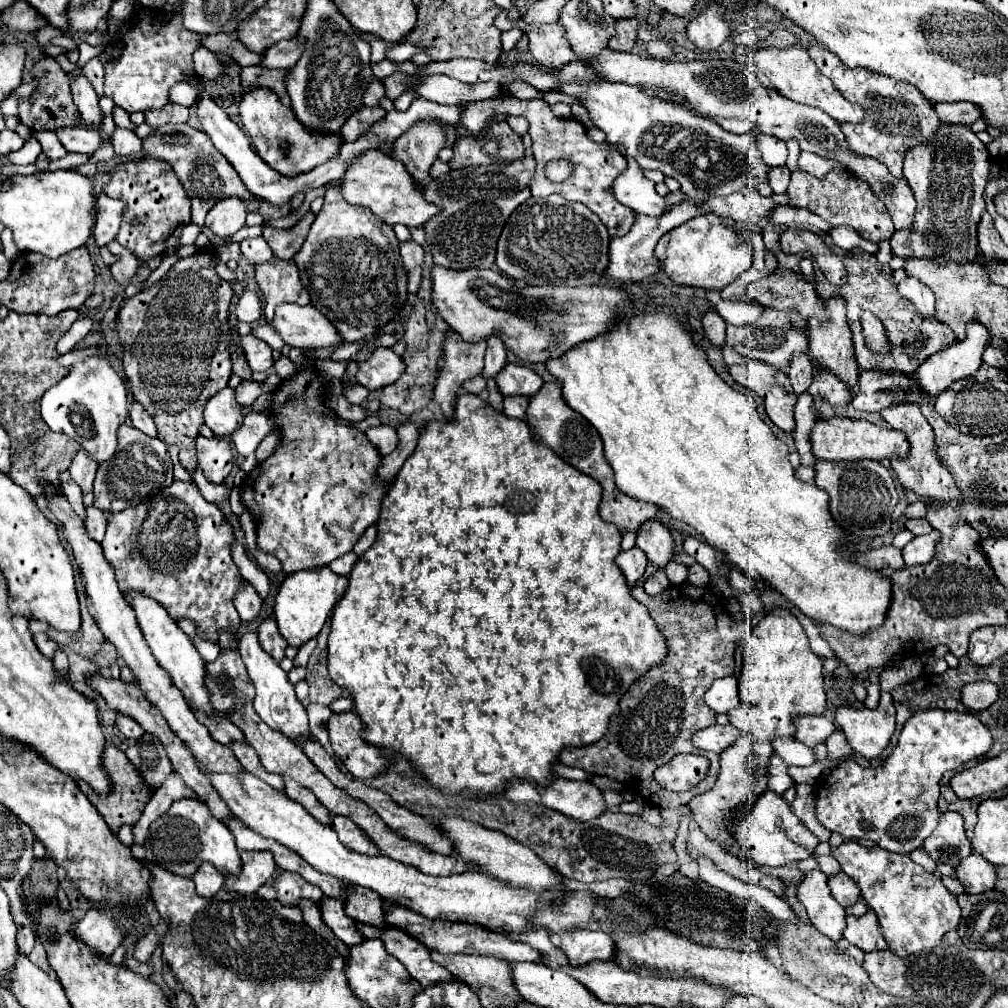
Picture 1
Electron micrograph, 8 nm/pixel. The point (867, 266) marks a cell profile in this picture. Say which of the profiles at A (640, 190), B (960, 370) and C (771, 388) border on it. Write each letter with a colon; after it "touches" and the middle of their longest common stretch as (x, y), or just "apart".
A: apart
B: touches (934, 354)
C: apart

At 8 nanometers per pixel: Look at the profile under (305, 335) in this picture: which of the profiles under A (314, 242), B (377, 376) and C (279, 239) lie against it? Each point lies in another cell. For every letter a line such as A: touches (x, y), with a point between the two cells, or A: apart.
A: touches (327, 318)
B: apart
C: apart

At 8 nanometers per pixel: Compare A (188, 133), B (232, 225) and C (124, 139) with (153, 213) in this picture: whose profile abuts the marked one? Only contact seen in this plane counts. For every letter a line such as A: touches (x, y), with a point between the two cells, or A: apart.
A: touches (175, 176)
B: apart
C: touches (133, 157)

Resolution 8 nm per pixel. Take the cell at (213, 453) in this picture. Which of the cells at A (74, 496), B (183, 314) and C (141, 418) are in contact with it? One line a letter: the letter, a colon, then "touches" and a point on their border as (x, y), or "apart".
A: apart
B: touches (195, 451)
C: apart

